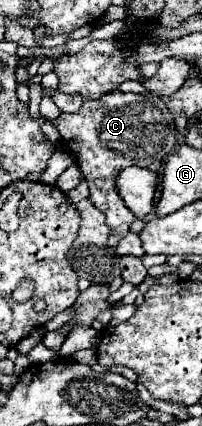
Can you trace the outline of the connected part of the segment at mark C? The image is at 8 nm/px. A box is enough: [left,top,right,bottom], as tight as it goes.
[55,89,177,245]

